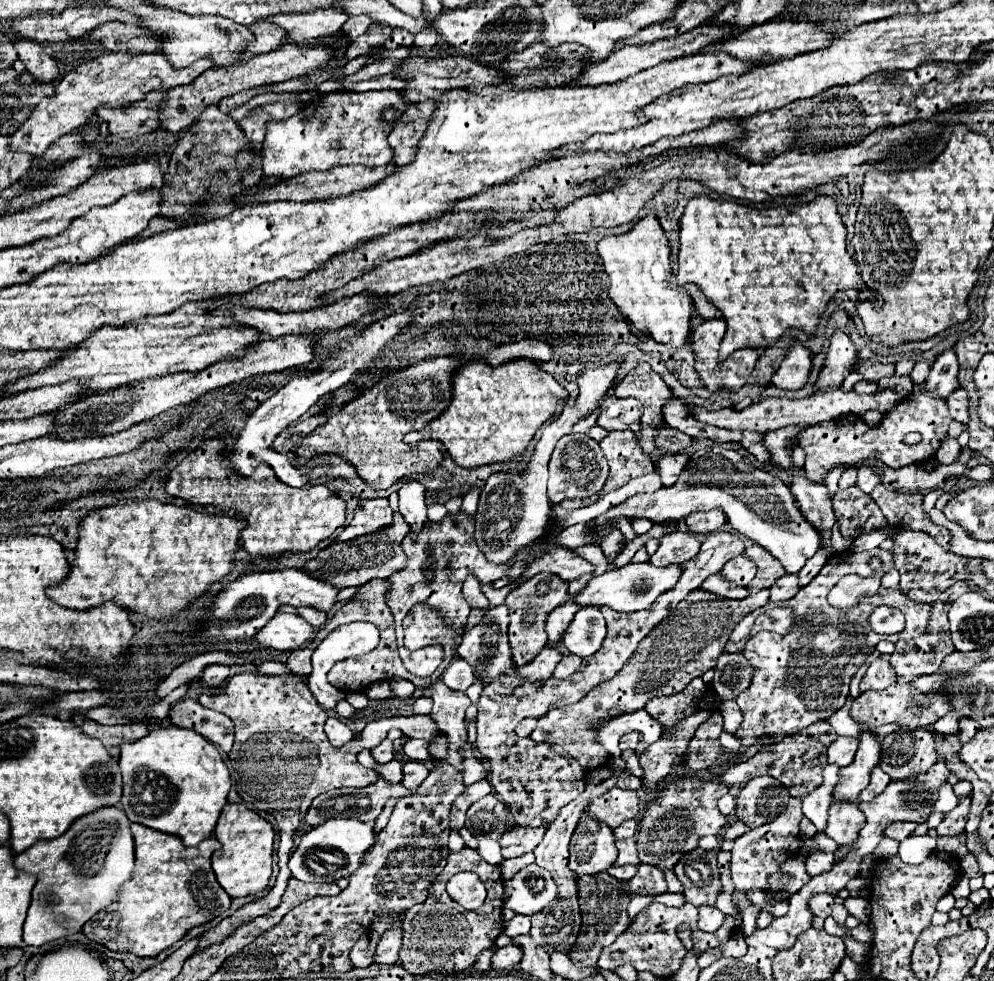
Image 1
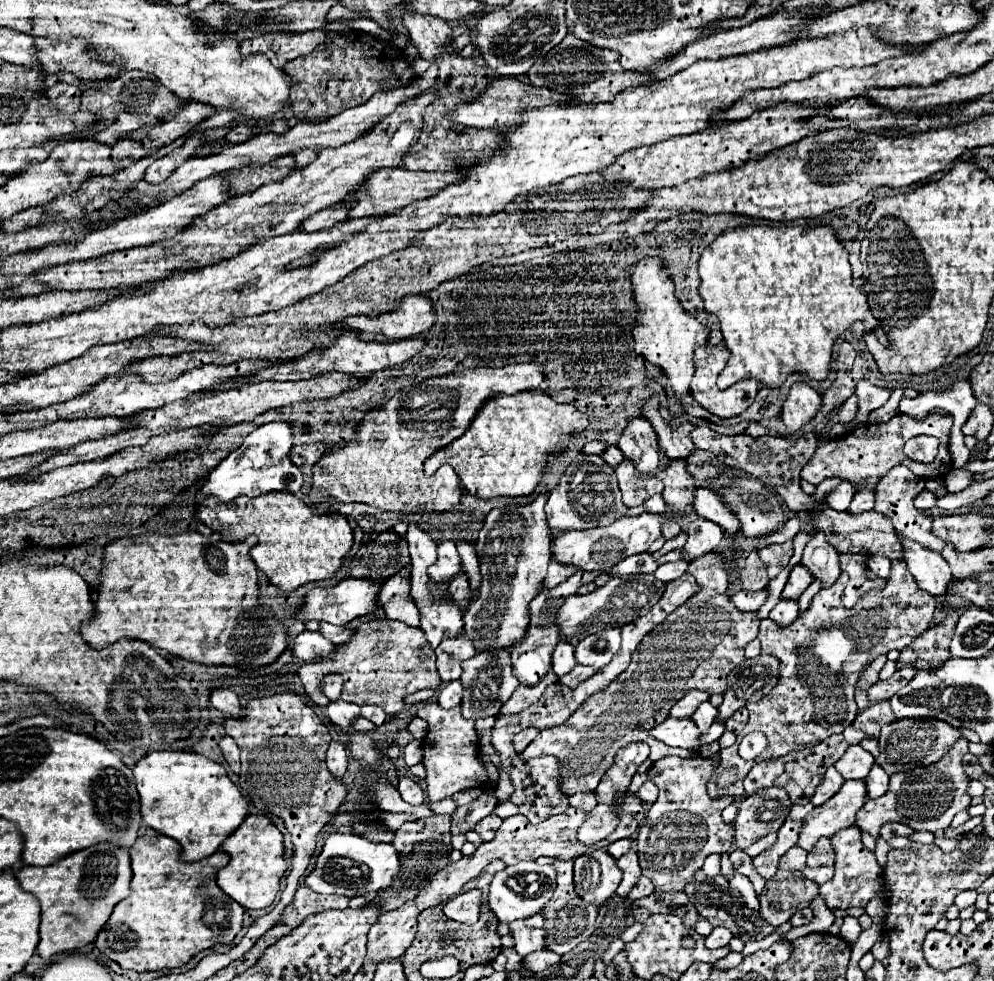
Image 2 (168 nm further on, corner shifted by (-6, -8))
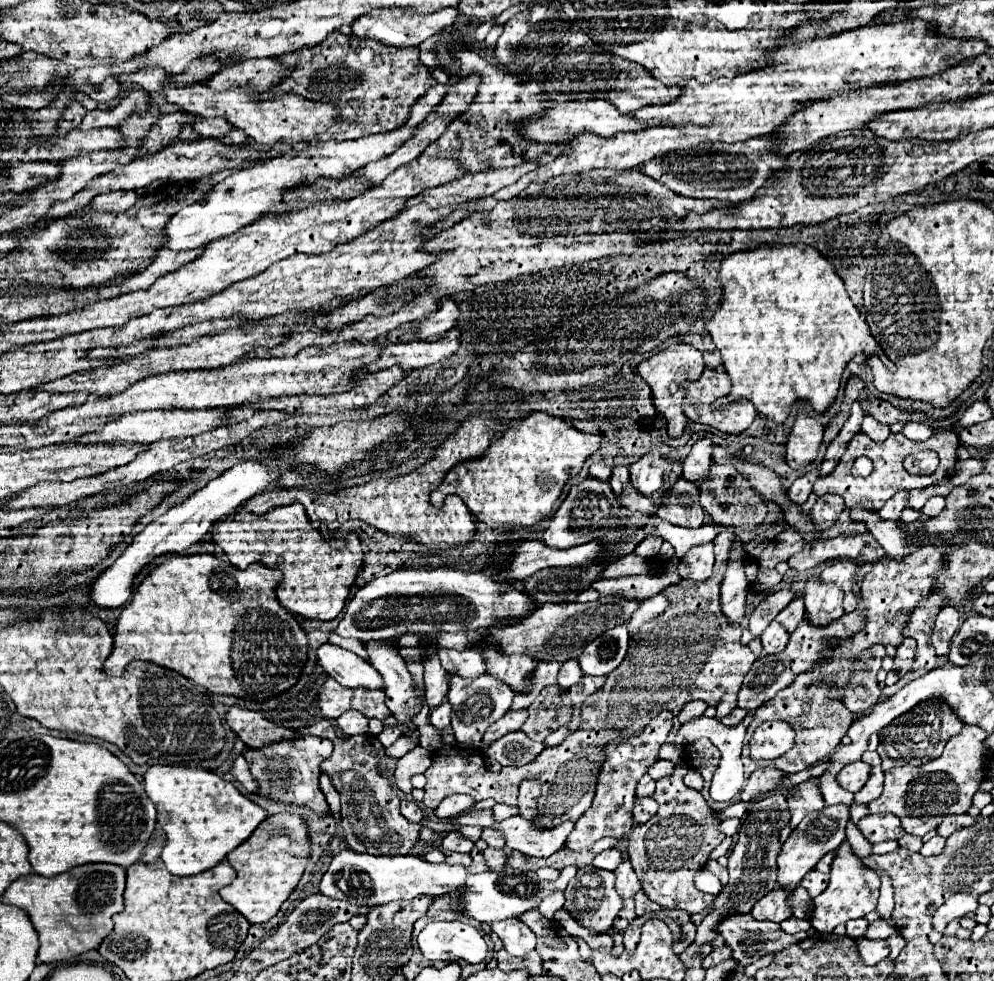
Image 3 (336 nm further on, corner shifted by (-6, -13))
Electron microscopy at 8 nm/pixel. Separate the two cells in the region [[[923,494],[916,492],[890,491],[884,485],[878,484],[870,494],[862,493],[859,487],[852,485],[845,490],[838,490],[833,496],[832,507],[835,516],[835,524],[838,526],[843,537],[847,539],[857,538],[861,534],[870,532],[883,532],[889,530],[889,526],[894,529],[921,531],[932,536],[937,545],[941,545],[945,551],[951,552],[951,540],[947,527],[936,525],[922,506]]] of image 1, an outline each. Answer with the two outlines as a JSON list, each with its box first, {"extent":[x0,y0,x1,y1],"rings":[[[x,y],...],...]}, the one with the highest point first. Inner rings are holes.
[{"extent":[870,484,952,552],"rings":[[[878,484],[870,492],[870,497],[880,507],[889,526],[926,533],[936,540],[937,545],[951,552],[952,535],[947,527],[936,525],[924,511],[923,494],[890,491],[884,485]]]},{"extent":[832,485,889,538],"rings":[[[852,485],[838,490],[832,501],[835,524],[843,537],[857,538],[861,534],[889,530],[888,520],[870,494],[862,493]]]}]

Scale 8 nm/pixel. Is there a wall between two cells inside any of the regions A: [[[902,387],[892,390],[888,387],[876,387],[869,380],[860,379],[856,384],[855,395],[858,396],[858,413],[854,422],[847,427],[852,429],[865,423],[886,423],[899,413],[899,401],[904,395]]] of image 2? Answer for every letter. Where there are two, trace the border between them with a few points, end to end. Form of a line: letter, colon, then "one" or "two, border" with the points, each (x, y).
A: two, border (892, 390), (887, 399), (868, 415), (869, 421)

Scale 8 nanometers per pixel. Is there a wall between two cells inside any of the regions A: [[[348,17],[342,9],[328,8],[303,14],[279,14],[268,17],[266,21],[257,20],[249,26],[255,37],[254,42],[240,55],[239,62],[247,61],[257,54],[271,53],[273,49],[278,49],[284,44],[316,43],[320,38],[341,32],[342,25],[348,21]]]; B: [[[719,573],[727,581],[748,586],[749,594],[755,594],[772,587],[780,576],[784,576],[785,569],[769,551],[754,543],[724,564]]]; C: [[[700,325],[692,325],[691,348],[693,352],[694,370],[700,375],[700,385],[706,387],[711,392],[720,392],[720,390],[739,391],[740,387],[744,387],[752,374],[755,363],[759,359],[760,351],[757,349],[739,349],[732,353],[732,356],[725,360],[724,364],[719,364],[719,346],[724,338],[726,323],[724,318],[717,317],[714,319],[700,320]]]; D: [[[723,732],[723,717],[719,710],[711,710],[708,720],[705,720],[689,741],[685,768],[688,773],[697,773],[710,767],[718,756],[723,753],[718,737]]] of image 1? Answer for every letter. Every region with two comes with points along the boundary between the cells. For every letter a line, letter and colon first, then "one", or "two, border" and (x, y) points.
A: two, border (266, 21), (275, 24), (284, 31), (286, 43)
B: two, border (742, 552), (756, 566), (756, 572), (748, 586)
C: one
D: one

